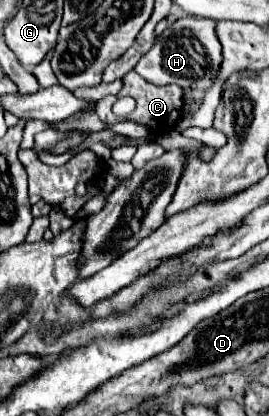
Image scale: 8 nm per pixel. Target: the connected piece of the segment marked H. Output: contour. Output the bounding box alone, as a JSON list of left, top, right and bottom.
[135,17,221,93]

